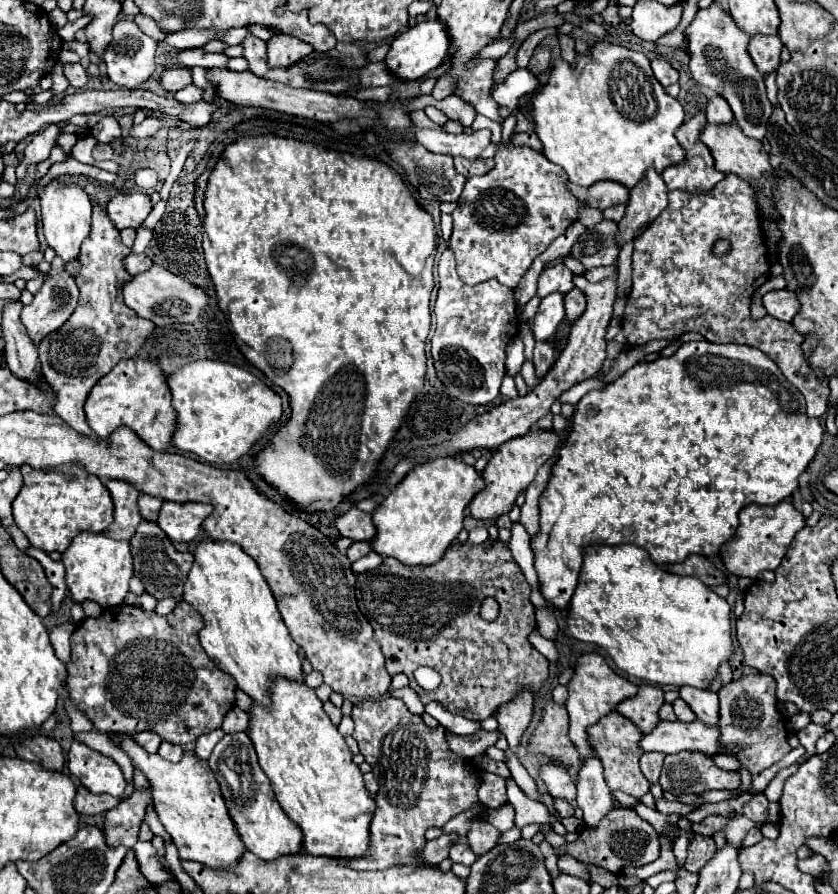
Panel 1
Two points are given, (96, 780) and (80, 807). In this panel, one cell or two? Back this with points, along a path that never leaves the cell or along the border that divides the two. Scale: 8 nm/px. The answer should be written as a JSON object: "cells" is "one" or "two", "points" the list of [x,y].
{"cells":"two","points":[[81,785],[85,787],[85,789],[88,789],[91,793],[94,793],[95,795],[107,794],[121,799]]}

